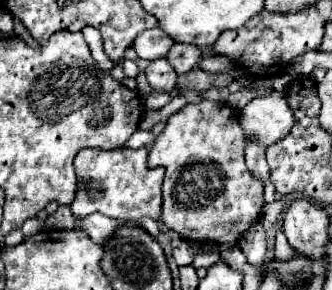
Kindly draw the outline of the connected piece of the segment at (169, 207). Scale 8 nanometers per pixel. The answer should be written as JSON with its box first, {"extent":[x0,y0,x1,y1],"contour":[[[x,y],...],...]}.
{"extent":[149,101,263,243],"contour":[[[201,101],[187,103],[167,119],[163,133],[149,149],[149,165],[165,167],[161,221],[187,241],[237,243],[243,233],[255,225],[263,209],[263,185],[253,179],[245,165],[247,137],[237,121],[237,113],[227,103]]]}

